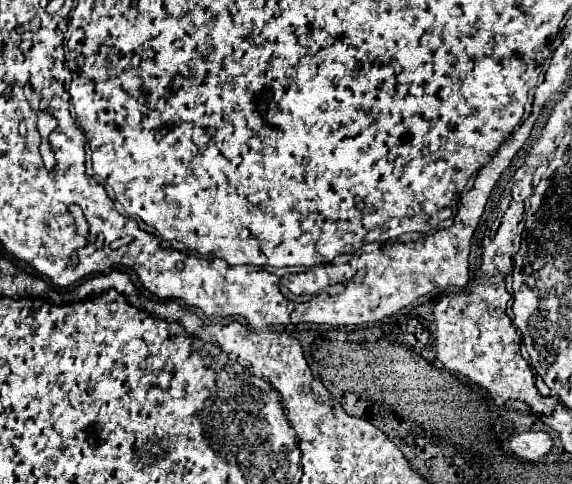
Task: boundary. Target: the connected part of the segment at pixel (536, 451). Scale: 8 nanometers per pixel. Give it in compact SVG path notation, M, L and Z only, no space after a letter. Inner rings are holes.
M526 431L510 439L510 449L516 457L524 461L538 461L540 457L548 455L554 447L550 433L546 431Z

